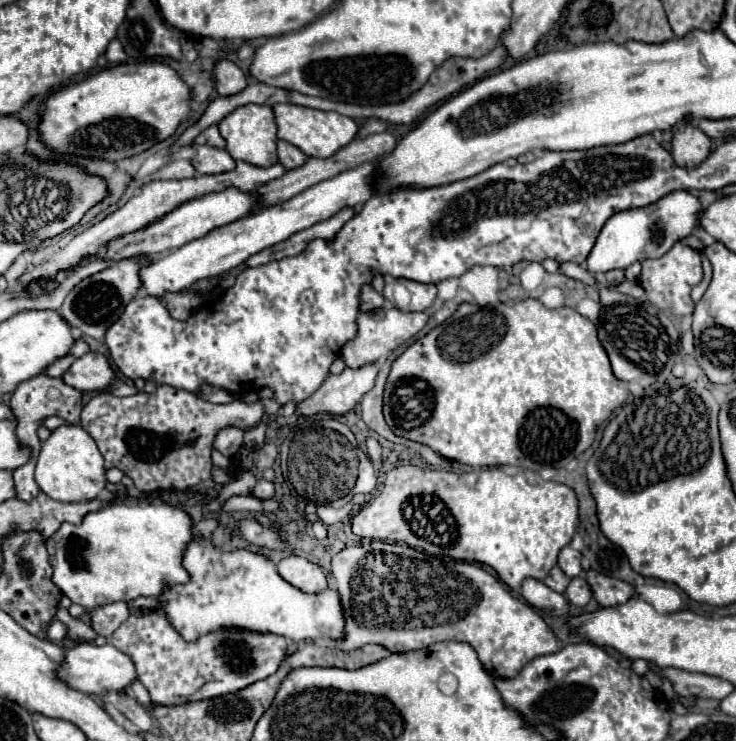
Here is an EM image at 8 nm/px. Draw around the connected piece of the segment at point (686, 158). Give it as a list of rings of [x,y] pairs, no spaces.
[[[687,123],[685,129],[681,131],[674,131],[671,155],[675,159],[675,165],[683,169],[695,169],[697,165],[703,163],[709,151],[711,151],[709,137],[691,123]]]

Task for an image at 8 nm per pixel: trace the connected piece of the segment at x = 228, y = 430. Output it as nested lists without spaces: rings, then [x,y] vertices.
[[[225,427],[225,429],[221,429],[219,435],[215,437],[213,447],[219,449],[225,457],[233,459],[235,453],[243,447],[243,435],[245,435],[245,431],[239,429],[239,427]]]

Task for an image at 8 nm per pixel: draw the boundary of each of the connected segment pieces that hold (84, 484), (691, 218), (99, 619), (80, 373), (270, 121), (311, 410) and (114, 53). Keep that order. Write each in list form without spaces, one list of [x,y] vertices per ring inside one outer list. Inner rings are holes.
[[[63,425],[55,429],[41,447],[41,453],[37,457],[35,481],[43,493],[63,503],[97,499],[107,485],[103,455],[99,453],[93,437],[81,425]]]
[[[675,191],[667,197],[655,201],[655,205],[647,205],[643,209],[627,209],[627,213],[615,213],[603,225],[595,249],[591,249],[591,257],[587,257],[589,273],[607,273],[611,269],[627,269],[635,261],[645,261],[653,257],[661,257],[671,249],[671,245],[683,237],[687,237],[699,221],[701,203],[687,191]]]
[[[117,601],[117,603],[109,603],[103,605],[99,609],[91,611],[91,627],[97,635],[103,637],[111,637],[115,633],[115,629],[129,617],[129,609],[125,601]]]
[[[85,353],[61,375],[61,379],[79,391],[103,391],[115,379],[115,373],[105,355]]]
[[[243,105],[229,113],[219,123],[221,137],[227,141],[227,151],[235,161],[245,161],[255,167],[271,167],[277,159],[277,123],[269,105]]]
[[[367,363],[359,369],[345,367],[339,375],[329,375],[327,381],[323,381],[323,385],[309,399],[301,401],[297,405],[297,413],[345,415],[361,401],[365,393],[373,389],[377,373],[377,363]]]
[[[113,41],[111,45],[109,45],[109,49],[107,49],[107,59],[111,61],[111,63],[121,63],[121,61],[125,61],[125,53],[121,51],[121,43],[117,43],[117,41]]]

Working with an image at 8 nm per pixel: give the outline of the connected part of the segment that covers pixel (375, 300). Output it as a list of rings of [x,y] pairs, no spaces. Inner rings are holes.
[[[369,283],[361,287],[359,291],[359,309],[361,311],[375,311],[379,307],[383,307],[385,297],[381,293],[377,293]]]

